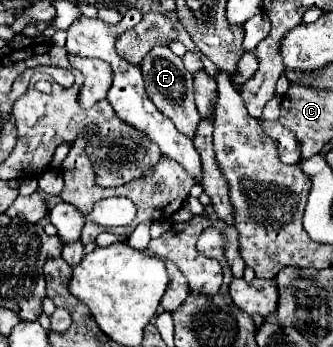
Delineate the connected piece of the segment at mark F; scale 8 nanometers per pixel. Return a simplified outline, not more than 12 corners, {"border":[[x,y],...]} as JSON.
{"border":[[156,45],[140,63],[144,89],[178,131],[200,115],[182,57]]}

